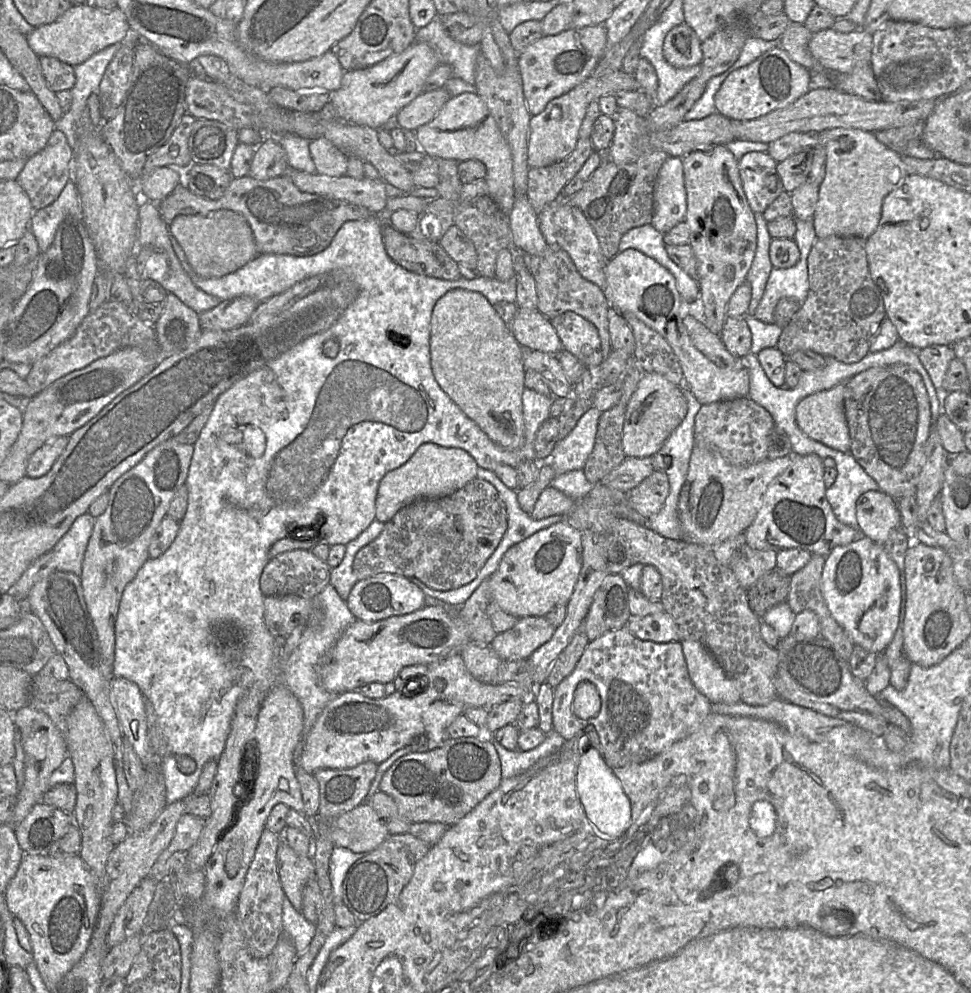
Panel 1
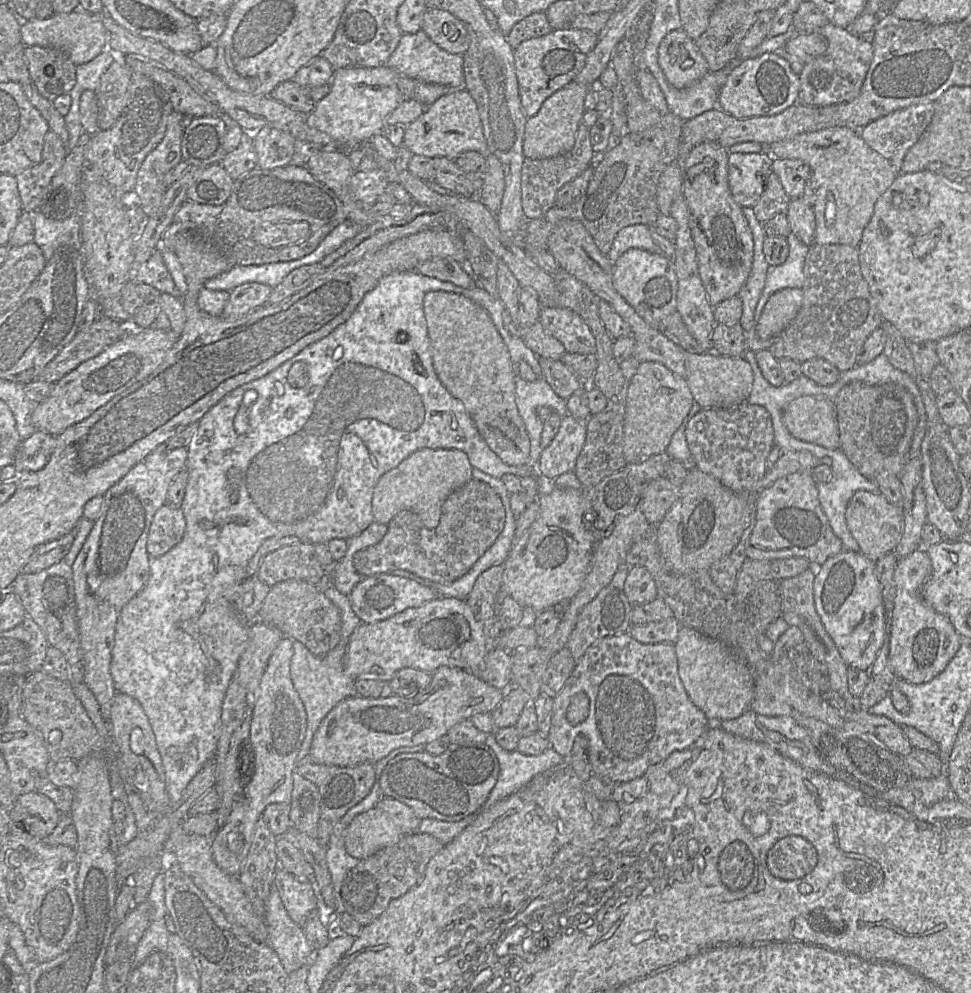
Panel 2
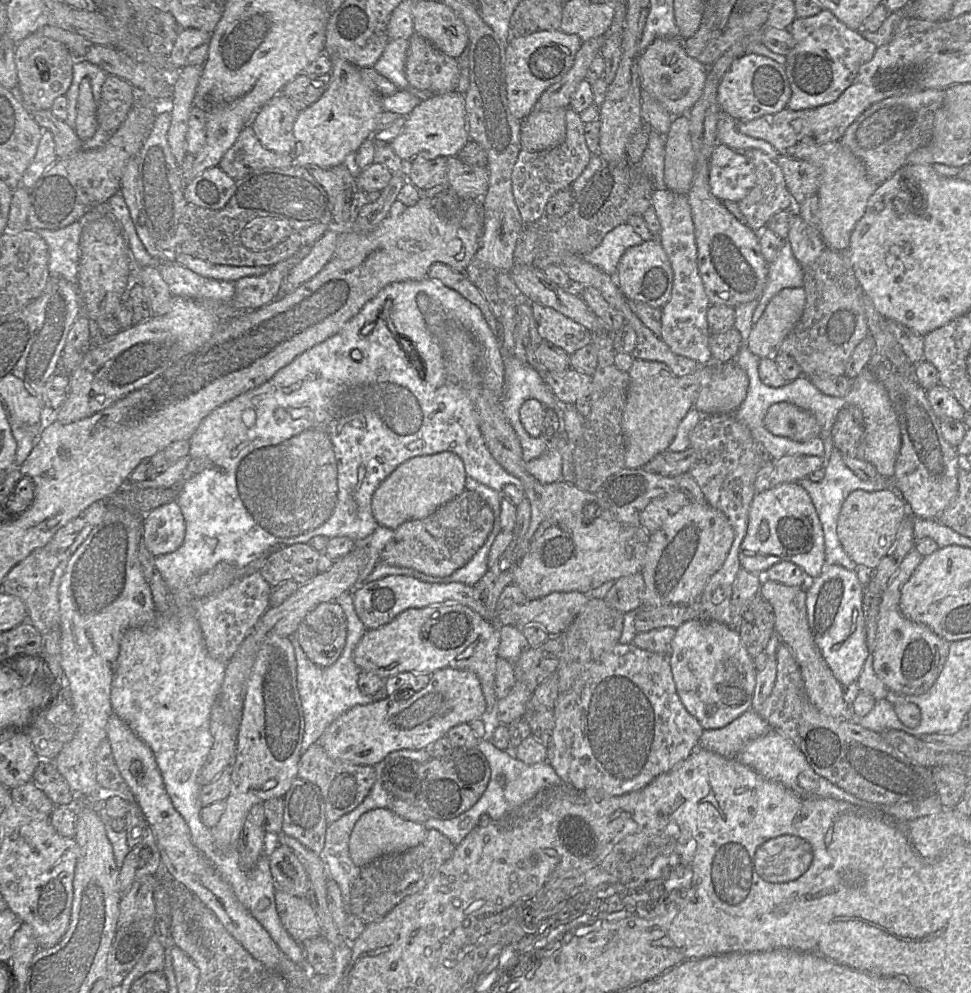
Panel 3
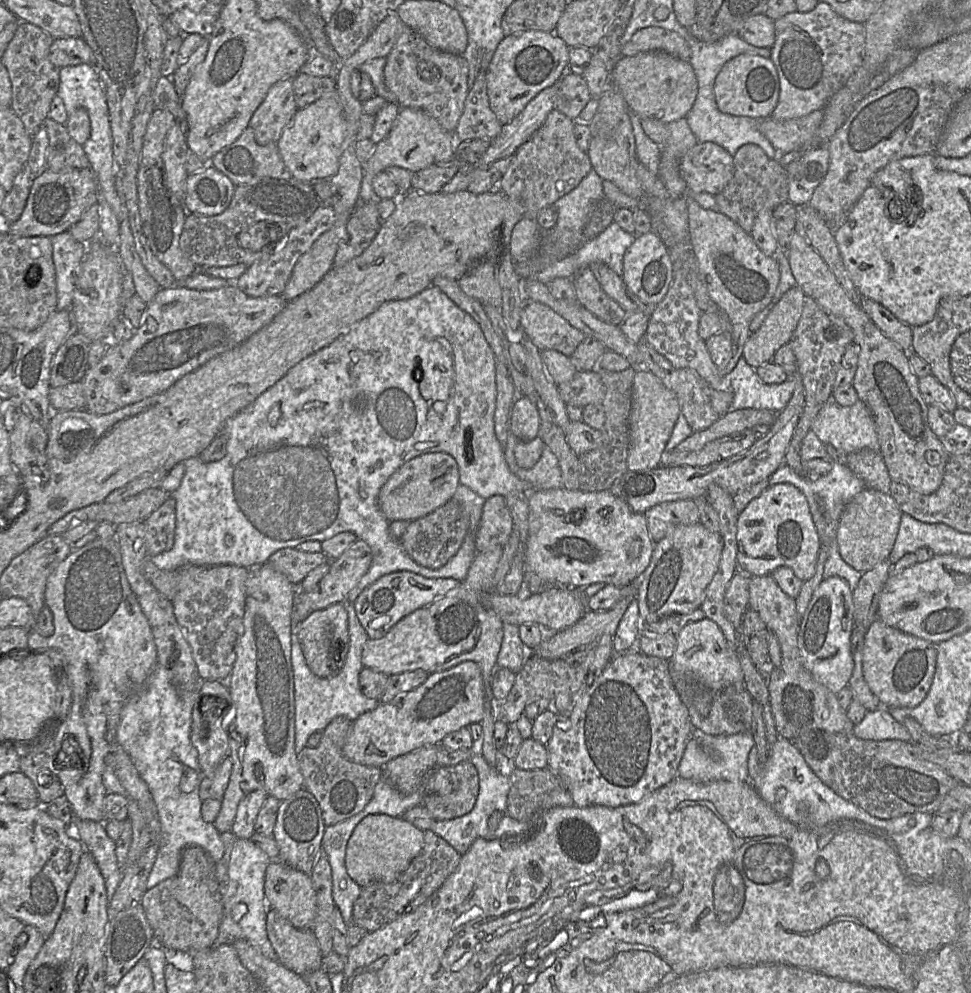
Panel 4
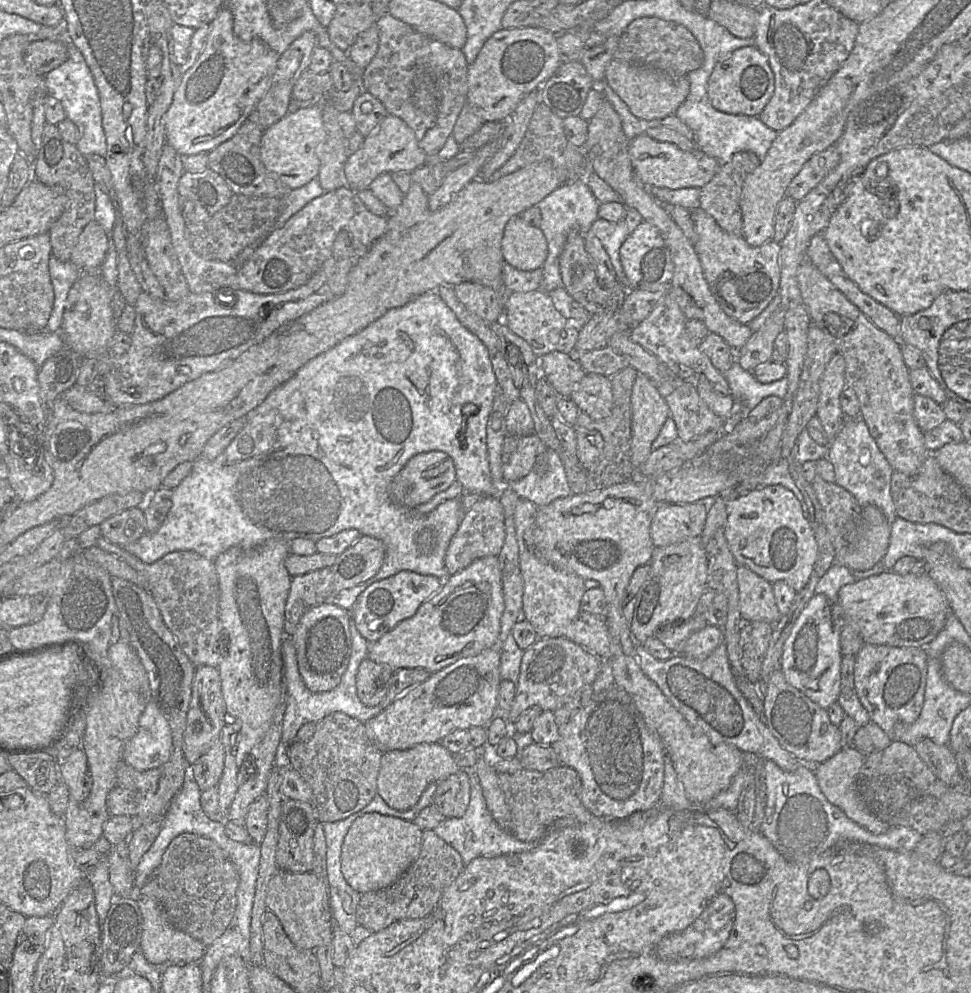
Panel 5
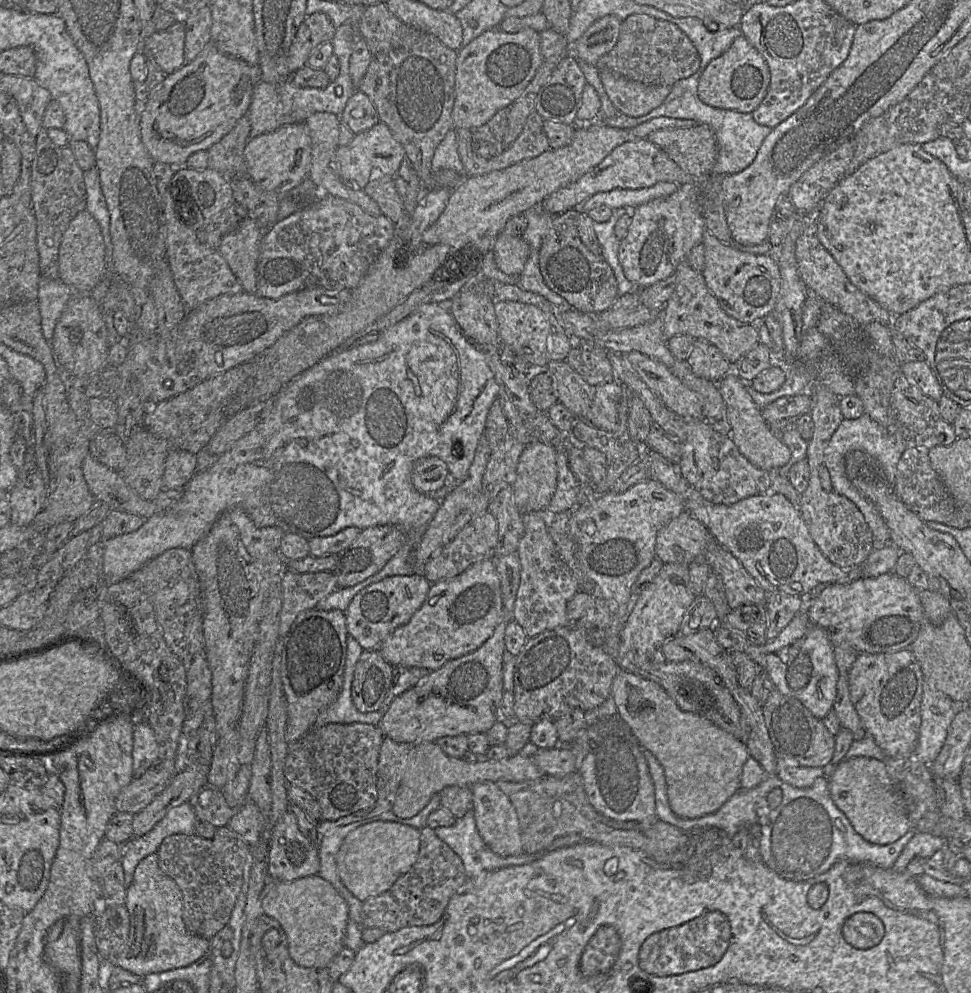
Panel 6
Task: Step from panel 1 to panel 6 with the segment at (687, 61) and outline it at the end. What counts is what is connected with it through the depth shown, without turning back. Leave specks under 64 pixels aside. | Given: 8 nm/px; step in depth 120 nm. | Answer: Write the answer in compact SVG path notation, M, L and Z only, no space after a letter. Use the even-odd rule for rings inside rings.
M600 71L610 101L622 114L639 117L660 106L671 91L669 86L644 84L611 71Z

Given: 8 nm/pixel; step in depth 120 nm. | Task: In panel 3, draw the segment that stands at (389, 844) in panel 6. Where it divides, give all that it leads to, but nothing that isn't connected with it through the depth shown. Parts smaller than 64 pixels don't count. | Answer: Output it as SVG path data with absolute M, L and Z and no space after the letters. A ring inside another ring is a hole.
M388 808L373 809L364 813L353 827L349 839L350 858L362 868L381 856L402 853L421 844L427 834L428 830L421 823L401 818Z

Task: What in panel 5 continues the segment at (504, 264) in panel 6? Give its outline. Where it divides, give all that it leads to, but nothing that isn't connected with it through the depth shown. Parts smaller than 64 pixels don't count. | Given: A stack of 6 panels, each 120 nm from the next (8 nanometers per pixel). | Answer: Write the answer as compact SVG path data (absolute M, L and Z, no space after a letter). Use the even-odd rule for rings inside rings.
M520 216L512 217L506 224L501 249L504 261L522 271L541 268L548 253L541 229L527 224Z

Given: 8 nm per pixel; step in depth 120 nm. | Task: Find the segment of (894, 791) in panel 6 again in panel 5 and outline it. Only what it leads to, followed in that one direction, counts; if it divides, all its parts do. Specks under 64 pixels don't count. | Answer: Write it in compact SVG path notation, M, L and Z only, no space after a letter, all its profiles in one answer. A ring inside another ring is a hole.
M853 745L842 747L834 756L816 766L815 775L822 792L829 802L842 809L851 820L866 828L869 832L876 835L883 834L886 833L891 826L879 820L869 811L859 793L858 777L864 760L865 755Z

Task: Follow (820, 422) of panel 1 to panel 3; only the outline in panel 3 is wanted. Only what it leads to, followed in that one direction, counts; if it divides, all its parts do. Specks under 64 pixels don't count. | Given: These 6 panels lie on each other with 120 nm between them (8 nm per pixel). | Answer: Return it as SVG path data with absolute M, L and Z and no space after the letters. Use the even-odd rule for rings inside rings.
M788 402L772 404L764 416L763 424L774 436L797 442L817 438L820 433L819 424L811 413Z

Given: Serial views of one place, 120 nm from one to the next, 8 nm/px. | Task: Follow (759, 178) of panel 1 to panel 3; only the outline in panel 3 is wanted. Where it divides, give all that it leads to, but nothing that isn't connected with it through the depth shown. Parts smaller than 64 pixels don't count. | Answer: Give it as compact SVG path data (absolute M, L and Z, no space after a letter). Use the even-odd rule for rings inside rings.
M718 143L710 156L709 187L720 201L741 201L755 185L753 164L742 154Z

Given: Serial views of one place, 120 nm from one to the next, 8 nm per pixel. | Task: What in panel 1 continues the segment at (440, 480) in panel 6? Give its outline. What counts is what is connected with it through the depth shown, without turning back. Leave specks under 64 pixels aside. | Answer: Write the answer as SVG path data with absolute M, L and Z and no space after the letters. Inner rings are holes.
M423 443L403 465L381 479L376 497L376 519L387 523L400 509L418 499L448 496L477 477L477 463L464 449Z

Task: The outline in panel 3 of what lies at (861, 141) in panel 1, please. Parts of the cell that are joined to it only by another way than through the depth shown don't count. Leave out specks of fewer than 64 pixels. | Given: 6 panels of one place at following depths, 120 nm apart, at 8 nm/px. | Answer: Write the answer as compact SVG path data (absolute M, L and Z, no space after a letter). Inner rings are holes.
M839 141L824 144L799 143L792 148L789 156L808 161L820 169L821 179L817 191L819 233L825 249L847 251L855 224L864 215L868 198L878 185L867 179L863 163Z

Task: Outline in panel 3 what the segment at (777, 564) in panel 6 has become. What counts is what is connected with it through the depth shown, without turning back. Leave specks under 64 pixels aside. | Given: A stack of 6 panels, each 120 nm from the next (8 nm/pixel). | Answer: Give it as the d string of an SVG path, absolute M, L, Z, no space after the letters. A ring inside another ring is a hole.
M798 482L782 483L755 495L739 559L743 569L760 575L780 562L793 562L813 578L824 571L823 527L809 493Z

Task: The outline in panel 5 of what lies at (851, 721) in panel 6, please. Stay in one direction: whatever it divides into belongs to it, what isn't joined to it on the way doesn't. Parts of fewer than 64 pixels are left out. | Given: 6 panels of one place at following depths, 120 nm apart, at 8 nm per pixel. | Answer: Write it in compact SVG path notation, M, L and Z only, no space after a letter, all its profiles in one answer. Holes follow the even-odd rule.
M856 655L843 656L841 662L841 686L838 703L844 713L851 717L858 727L866 725L870 721L867 710L861 704L854 684L854 669Z

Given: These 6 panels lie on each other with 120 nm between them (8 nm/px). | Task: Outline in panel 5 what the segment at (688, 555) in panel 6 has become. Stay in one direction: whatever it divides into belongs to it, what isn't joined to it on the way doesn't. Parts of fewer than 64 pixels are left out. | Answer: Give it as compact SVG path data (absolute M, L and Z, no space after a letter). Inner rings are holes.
M710 502L660 504L650 525L654 548L700 537ZM738 565L739 609L744 622L775 624L782 616L776 605L773 584L749 568Z

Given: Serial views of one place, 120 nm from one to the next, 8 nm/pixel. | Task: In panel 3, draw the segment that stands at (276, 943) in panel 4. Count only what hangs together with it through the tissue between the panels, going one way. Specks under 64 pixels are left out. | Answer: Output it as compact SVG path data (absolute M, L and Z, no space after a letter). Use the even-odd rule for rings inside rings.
M275 889L276 909L290 936L300 944L320 935L318 917L307 897Z

